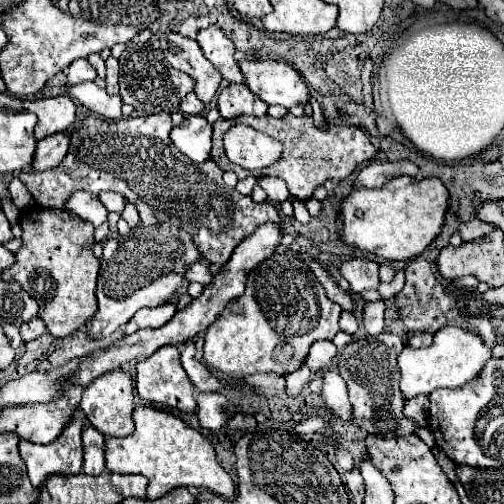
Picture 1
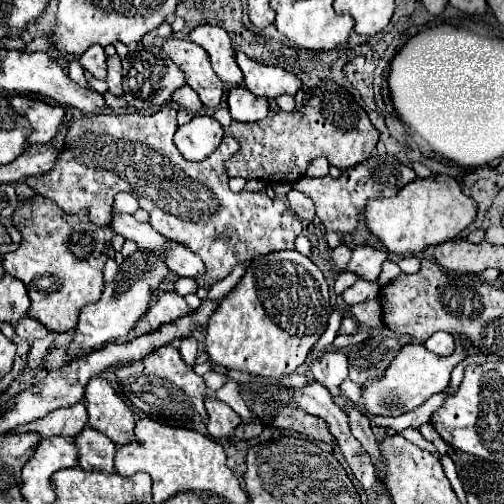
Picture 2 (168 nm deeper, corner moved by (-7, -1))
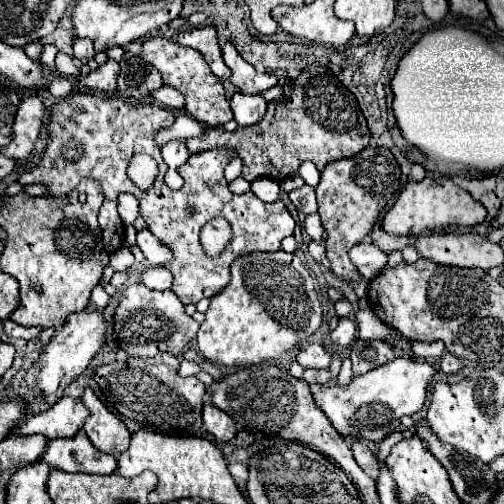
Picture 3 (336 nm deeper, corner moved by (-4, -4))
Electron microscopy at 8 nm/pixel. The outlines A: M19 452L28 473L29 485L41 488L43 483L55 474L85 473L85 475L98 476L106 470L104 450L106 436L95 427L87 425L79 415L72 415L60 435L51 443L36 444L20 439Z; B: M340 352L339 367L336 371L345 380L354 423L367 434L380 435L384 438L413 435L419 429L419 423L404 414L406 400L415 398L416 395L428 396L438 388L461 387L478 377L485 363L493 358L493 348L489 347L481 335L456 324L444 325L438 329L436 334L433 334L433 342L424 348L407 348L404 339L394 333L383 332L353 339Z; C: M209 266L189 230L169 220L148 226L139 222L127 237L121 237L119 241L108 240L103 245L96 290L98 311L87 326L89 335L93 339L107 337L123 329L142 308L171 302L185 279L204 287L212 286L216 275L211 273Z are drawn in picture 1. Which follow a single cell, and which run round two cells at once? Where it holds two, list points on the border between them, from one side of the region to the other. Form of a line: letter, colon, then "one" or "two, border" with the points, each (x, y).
A: two, border (86, 424), (81, 432), (83, 451), (82, 471)
B: two, border (405, 345), (396, 357), (400, 371), (399, 387), (405, 400)
C: two, border (202, 260), (194, 262), (188, 268), (185, 272), (186, 278)

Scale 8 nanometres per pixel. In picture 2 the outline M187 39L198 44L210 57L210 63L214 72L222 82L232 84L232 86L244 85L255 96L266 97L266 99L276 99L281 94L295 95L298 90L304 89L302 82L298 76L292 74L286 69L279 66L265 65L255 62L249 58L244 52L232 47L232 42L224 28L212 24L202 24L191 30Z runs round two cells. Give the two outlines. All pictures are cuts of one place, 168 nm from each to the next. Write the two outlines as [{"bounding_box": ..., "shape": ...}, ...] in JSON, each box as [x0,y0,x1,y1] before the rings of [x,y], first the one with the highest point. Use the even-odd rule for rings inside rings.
[{"bounding_box":[186,24,244,85],"shape":[[[202,24],[191,30],[186,37],[206,51],[214,72],[223,83],[243,85],[244,78],[236,64],[235,48],[224,28]]]},{"bounding_box":[235,50,304,99],"shape":[[[240,50],[235,51],[235,59],[236,64],[238,64],[243,74],[243,85],[245,88],[248,88],[252,94],[255,94],[255,96],[266,97],[266,99],[276,99],[276,97],[281,96],[281,94],[295,95],[298,90],[304,89],[300,78],[286,69],[255,62],[255,60],[252,60],[252,58],[249,58],[247,54]]]}]

